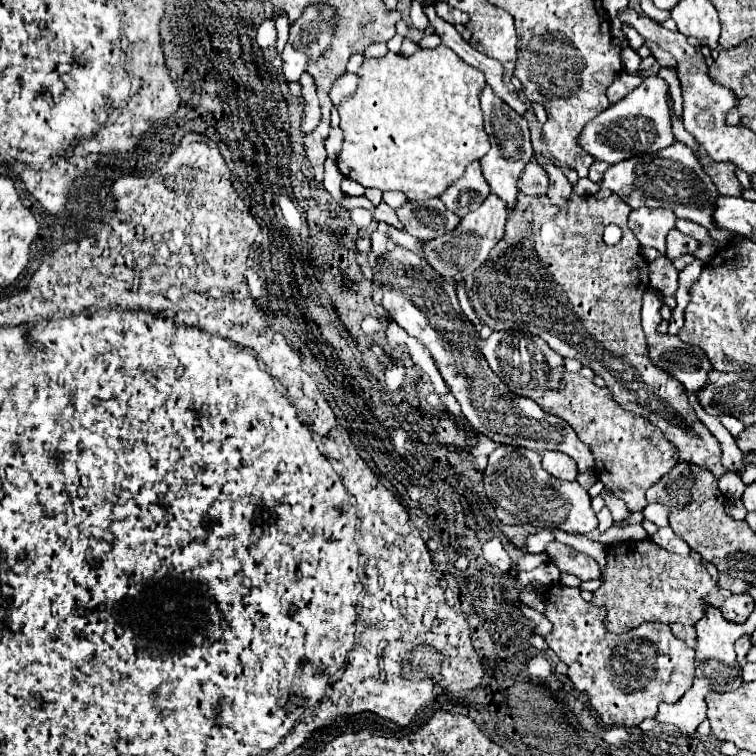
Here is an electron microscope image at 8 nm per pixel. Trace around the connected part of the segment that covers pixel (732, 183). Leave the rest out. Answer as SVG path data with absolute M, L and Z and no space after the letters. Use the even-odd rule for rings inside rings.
M696 149L696 157L704 169L704 173L708 173L708 177L712 177L712 183L716 185L720 195L740 195L742 185L734 175L734 165L732 163L716 163L708 157L708 153L704 153L704 149Z

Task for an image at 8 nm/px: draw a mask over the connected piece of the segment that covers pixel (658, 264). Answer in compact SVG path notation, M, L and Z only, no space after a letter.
M660 257L650 263L650 285L662 295L676 295L678 271L674 269L670 259Z

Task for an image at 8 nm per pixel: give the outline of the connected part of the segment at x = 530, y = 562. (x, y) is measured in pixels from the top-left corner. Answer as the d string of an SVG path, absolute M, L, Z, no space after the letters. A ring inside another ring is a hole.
M542 552L540 554L529 554L526 553L523 557L521 557L515 567L515 572L521 572L521 571L531 571L538 567L540 564L548 562L549 557L546 555L546 553Z

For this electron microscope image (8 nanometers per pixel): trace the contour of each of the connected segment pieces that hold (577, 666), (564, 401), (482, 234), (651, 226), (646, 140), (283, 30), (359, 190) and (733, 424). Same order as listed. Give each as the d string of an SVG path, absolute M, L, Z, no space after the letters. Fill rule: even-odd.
M554 583L544 593L546 619L552 623L552 631L544 637L548 647L568 665L568 679L574 689L588 695L590 707L598 713L598 717L606 725L624 725L638 727L644 719L654 719L658 713L658 705L676 703L690 687L694 677L694 649L684 641L676 639L666 623L644 623L630 633L612 635L604 627L604 609L590 605L580 597L578 587L566 587Z
M564 373L564 377L560 379L560 389L552 389L548 393L544 393L544 397L538 399L538 405L550 413L556 415L560 419L564 419L580 437L580 441L584 441L584 445L590 447L592 455L594 455L594 475L598 477L598 481L604 483L604 487L608 491L612 491L616 497L620 497L630 511L642 511L648 503L644 503L644 493L648 487L652 487L654 483L658 483L676 463L676 449L672 449L672 445L664 439L662 431L656 429L650 421L644 421L642 417L636 417L628 411L624 411L614 399L608 387L596 387L592 381L584 379L580 373Z
M490 193L486 197L486 201L472 213L468 213L460 225L452 231L452 233L446 233L444 237L438 237L436 241L428 241L428 243L420 243L416 239L412 239L408 233L404 231L398 231L396 227L386 227L386 235L390 237L392 243L398 243L402 247L406 247L408 251L414 251L414 253L422 253L426 257L426 261L438 271L442 273L442 277L448 277L452 281L462 281L466 279L468 275L472 275L488 257L490 249L504 237L504 223L506 223L506 205L504 201L500 201L500 197L496 197L494 193Z
M636 209L630 211L628 227L642 247L654 247L660 255L666 253L666 235L674 229L676 215L668 209Z
M644 77L642 83L628 93L628 97L610 105L604 113L596 115L580 133L578 141L586 153L592 153L594 159L606 161L610 165L620 163L628 157L640 153L656 153L674 143L670 127L670 111L666 103L668 83L660 77Z
M280 13L280 15L278 15L276 18L275 26L278 33L275 49L279 55L283 51L283 48L285 47L285 44L289 37L288 17L286 17L286 15L283 13Z
M344 177L341 183L342 190L351 197L364 195L365 188L358 182Z
M726 415L726 417L720 417L720 423L722 423L730 433L732 433L732 437L738 437L738 435L746 429L744 423L740 423L736 417L732 419L732 417L728 417L728 415Z

